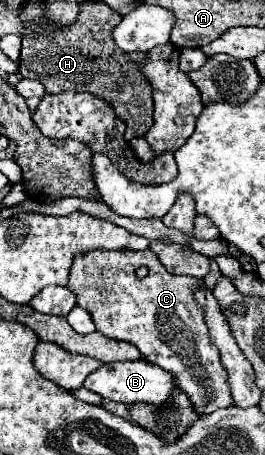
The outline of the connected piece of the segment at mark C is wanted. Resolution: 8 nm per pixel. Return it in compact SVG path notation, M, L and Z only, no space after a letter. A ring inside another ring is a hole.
M144 249L144 251L90 251L82 257L76 257L72 271L70 271L70 281L68 281L68 289L72 293L76 293L76 303L80 307L84 307L86 311L90 311L94 325L102 335L136 345L146 361L156 363L162 369L176 375L176 383L180 385L180 389L190 397L190 401L194 403L198 413L206 415L216 409L230 407L230 405L234 405L234 401L230 397L226 371L220 363L220 353L212 345L212 341L208 337L208 327L204 323L202 309L198 307L198 303L192 297L192 289L196 285L198 285L198 281L194 277L188 279L188 277L170 275L158 263L156 255L150 249ZM142 265L148 267L146 277L136 275L136 269Z

